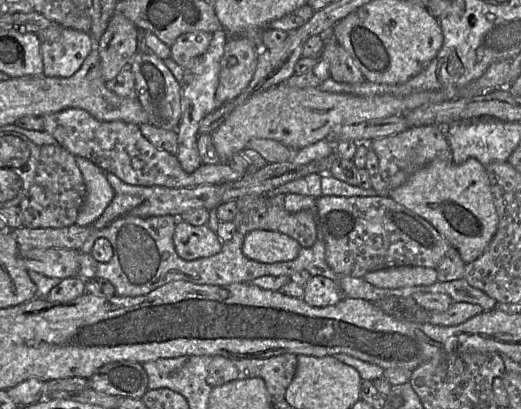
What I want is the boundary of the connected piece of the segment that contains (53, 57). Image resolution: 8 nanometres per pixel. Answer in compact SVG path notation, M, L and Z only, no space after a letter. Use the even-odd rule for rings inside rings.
M58 24L37 33L43 58L43 74L70 77L77 72L93 48L89 32Z

